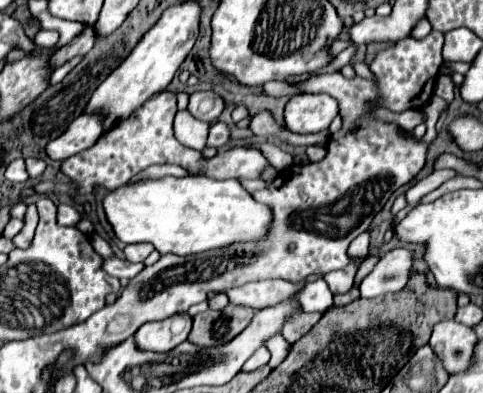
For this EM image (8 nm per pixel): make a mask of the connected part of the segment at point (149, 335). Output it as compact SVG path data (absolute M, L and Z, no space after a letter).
M176 313L168 319L146 323L136 331L136 345L144 351L168 351L188 339L192 329L192 317L188 313Z

